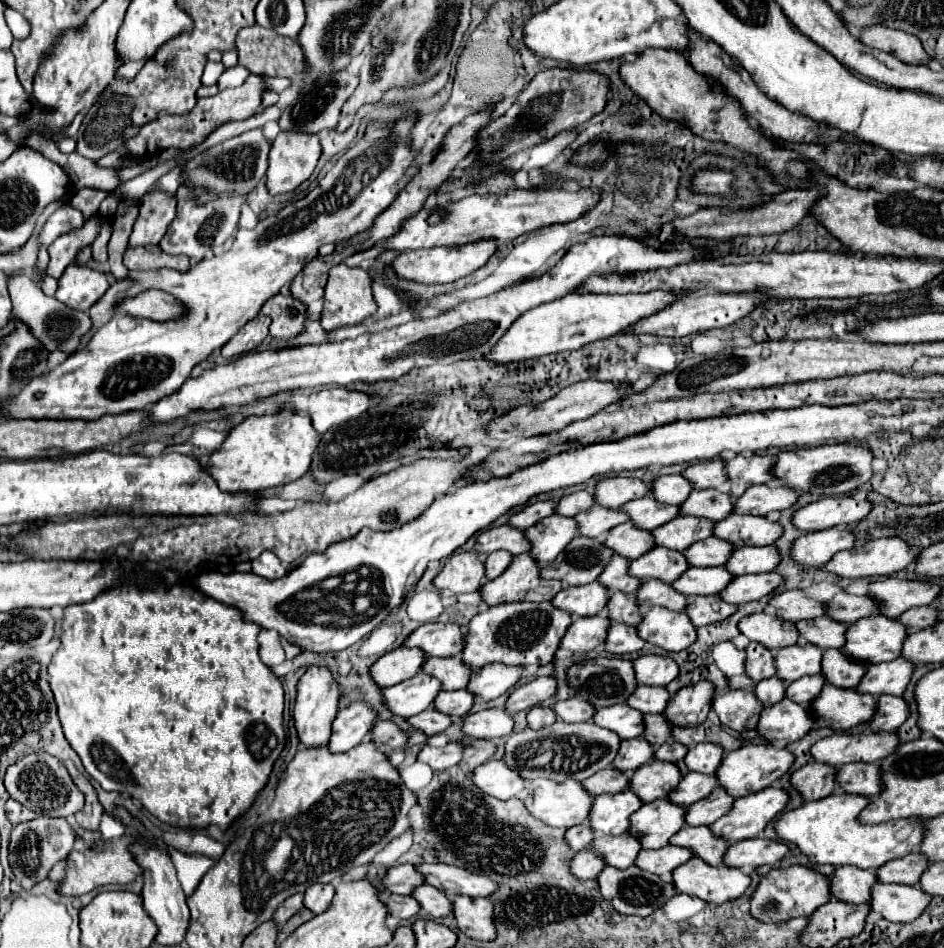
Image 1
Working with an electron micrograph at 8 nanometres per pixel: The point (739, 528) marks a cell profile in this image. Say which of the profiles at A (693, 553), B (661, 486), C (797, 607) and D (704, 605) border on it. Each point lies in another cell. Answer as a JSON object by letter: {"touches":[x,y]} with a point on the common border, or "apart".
{"A":{"touches":[723,540]},"B":"apart","C":"apart","D":"apart"}

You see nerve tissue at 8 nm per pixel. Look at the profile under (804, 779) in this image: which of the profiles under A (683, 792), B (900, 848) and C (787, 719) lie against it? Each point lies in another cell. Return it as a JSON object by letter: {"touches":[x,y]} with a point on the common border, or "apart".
{"A":"apart","B":{"touches":[821,798]},"C":"apart"}

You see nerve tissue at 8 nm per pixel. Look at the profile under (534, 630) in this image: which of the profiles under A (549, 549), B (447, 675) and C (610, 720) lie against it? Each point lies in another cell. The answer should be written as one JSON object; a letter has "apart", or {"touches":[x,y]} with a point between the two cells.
{"A":"apart","B":{"touches":[465,663]},"C":"apart"}

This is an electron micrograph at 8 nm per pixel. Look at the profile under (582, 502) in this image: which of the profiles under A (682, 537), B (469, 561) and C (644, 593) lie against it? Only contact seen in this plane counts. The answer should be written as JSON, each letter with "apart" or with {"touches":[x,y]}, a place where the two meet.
{"A":"apart","B":"apart","C":"apart"}

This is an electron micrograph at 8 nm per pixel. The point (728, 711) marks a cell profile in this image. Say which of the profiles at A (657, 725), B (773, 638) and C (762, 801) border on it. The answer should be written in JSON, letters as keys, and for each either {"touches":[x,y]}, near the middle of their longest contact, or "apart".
{"A":"apart","B":"apart","C":"apart"}

